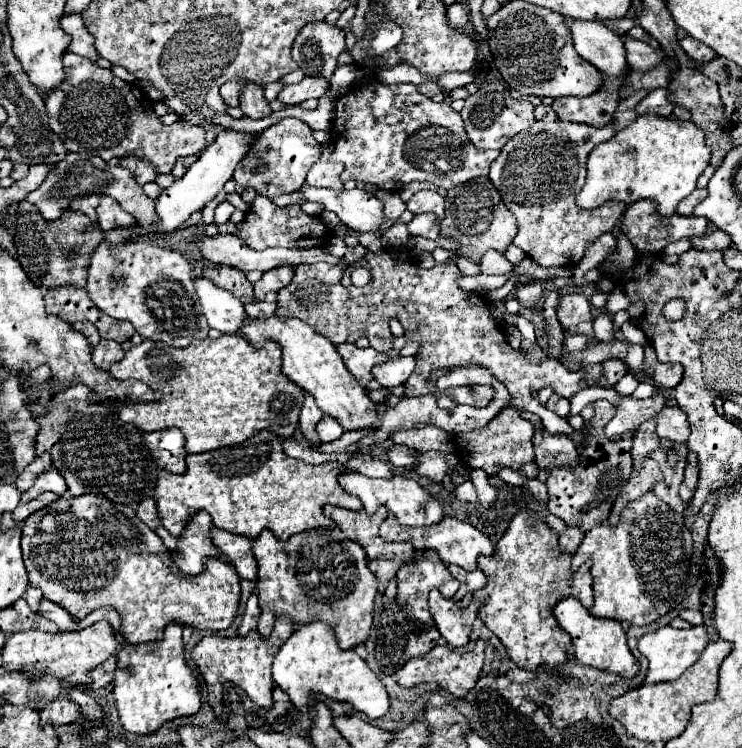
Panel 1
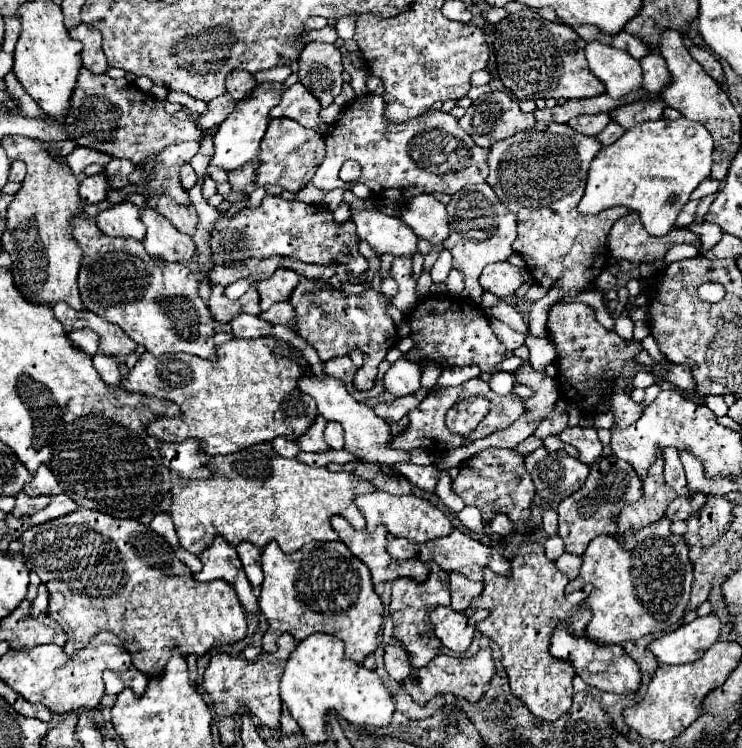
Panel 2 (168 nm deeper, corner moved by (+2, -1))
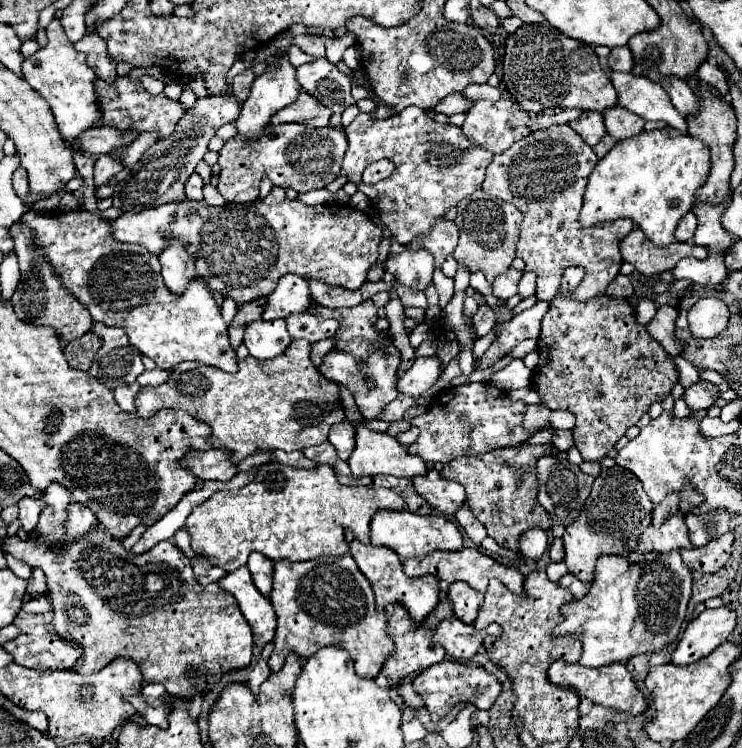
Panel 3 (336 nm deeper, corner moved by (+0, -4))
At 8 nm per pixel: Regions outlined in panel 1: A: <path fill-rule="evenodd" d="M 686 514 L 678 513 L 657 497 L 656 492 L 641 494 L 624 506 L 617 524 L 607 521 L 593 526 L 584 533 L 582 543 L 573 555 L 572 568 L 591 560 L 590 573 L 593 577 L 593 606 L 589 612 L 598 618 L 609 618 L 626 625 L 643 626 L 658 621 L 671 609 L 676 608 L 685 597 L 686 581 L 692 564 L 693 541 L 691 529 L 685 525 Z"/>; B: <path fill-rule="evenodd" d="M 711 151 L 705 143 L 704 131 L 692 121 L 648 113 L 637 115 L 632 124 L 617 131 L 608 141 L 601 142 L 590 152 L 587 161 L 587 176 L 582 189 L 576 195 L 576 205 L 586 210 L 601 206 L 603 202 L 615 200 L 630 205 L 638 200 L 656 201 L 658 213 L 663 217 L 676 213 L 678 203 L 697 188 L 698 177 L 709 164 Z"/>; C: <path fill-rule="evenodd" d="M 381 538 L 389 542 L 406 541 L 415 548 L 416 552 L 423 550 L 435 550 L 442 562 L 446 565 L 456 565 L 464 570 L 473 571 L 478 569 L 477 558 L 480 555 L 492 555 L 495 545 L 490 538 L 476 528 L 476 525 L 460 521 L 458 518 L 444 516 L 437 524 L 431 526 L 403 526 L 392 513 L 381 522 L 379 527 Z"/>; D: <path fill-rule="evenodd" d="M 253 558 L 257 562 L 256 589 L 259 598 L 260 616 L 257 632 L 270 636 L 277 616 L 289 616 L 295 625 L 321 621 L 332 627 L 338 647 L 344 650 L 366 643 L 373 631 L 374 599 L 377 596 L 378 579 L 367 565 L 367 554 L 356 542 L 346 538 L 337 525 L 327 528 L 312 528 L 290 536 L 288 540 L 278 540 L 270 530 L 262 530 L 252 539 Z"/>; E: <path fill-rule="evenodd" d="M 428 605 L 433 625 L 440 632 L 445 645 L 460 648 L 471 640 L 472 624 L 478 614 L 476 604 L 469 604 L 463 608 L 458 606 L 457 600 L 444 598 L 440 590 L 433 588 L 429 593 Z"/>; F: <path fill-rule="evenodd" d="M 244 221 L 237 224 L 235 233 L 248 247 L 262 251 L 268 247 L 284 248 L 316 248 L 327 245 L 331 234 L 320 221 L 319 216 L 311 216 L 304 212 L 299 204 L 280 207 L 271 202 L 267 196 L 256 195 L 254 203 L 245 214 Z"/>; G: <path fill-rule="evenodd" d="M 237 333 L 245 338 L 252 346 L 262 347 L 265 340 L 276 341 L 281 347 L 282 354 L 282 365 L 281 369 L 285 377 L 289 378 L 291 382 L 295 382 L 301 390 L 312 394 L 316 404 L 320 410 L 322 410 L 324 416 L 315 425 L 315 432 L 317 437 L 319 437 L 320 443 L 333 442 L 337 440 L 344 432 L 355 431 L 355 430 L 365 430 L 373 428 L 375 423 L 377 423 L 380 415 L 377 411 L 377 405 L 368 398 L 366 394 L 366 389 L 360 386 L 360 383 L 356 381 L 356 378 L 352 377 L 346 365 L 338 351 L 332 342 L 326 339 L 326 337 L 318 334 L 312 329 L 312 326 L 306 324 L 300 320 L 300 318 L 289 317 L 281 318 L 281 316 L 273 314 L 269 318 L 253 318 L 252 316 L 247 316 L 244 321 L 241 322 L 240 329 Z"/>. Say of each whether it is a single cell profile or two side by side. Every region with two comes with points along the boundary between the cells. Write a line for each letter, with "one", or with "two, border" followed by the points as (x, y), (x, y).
A: one
B: one
C: one
D: one
E: one
F: one
G: two, border (324, 415), (330, 415), (345, 431)

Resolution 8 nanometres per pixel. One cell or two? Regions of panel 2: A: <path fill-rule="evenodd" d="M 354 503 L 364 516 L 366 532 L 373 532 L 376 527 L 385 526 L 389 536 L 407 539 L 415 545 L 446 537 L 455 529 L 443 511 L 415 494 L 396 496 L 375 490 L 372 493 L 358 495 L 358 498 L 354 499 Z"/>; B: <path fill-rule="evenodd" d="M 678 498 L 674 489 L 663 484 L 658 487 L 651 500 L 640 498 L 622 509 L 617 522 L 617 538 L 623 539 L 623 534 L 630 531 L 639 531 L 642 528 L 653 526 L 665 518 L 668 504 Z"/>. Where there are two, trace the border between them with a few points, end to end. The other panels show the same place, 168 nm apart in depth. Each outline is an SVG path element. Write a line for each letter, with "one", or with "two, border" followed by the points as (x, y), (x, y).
A: one
B: one

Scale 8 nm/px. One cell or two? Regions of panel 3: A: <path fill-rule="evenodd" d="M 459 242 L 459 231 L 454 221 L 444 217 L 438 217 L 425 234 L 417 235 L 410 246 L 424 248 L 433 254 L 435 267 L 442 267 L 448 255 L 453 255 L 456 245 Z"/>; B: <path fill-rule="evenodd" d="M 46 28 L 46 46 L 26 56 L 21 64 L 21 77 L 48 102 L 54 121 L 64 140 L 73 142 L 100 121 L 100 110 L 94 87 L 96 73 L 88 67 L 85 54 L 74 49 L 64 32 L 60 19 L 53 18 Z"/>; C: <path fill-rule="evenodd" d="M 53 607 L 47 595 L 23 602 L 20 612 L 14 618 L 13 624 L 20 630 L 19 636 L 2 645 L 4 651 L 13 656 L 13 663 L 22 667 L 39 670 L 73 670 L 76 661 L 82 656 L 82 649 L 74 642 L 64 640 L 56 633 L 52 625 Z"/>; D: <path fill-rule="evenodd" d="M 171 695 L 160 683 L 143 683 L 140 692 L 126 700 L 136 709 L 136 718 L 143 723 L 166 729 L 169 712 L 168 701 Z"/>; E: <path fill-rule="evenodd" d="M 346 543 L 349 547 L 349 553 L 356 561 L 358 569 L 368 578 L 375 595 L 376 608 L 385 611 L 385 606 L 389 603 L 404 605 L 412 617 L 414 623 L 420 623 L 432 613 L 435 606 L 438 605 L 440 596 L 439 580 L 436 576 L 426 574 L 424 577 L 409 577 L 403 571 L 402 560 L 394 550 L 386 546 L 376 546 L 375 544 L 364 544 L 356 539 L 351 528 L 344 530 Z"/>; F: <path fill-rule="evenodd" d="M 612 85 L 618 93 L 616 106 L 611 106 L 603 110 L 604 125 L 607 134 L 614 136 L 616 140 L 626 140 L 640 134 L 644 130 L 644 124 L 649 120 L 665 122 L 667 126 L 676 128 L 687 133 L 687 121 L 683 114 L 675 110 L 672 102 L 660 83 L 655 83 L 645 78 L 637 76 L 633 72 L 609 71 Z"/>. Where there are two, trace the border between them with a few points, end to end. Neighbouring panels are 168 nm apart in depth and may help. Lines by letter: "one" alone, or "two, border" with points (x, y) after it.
A: one
B: one
C: one
D: one
E: one
F: two, border (616, 105), (629, 109), (647, 120)

